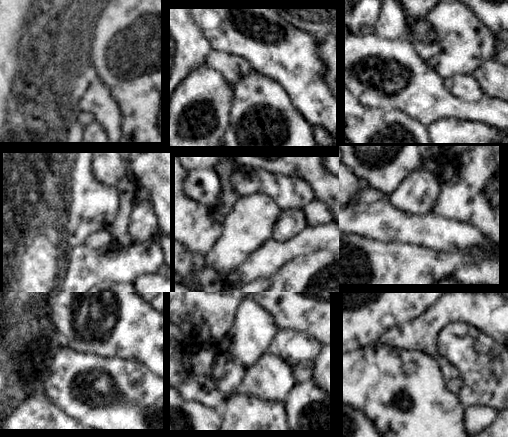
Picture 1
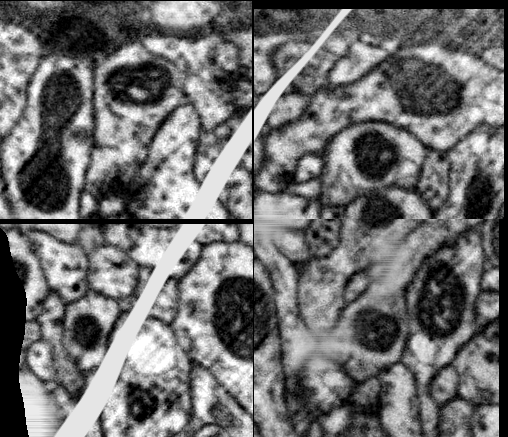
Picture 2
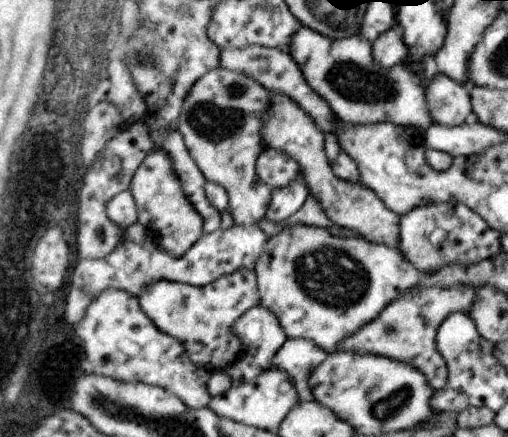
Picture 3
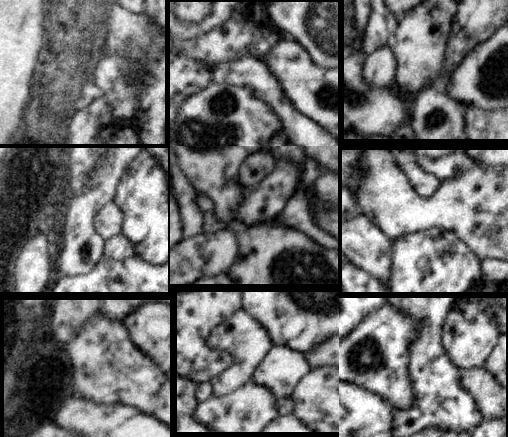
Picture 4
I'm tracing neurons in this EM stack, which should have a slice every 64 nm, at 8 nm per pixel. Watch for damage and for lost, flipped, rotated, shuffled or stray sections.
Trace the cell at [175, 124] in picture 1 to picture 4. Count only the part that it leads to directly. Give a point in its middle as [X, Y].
[218, 133]

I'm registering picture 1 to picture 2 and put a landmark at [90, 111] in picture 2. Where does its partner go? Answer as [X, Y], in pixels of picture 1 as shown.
[114, 366]

